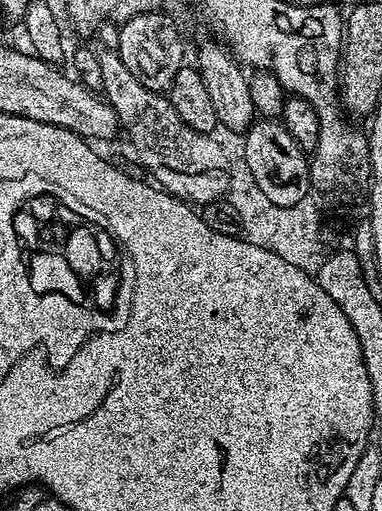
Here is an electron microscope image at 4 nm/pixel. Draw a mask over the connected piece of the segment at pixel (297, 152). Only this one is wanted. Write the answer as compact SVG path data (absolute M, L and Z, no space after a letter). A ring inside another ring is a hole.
M254 120L244 134L243 140L245 140L243 152L251 174L255 177L255 183L273 204L289 211L310 196L310 158L306 150L301 149L299 143L295 143L295 139L291 139L291 131L287 131L287 127L281 124L280 120Z

